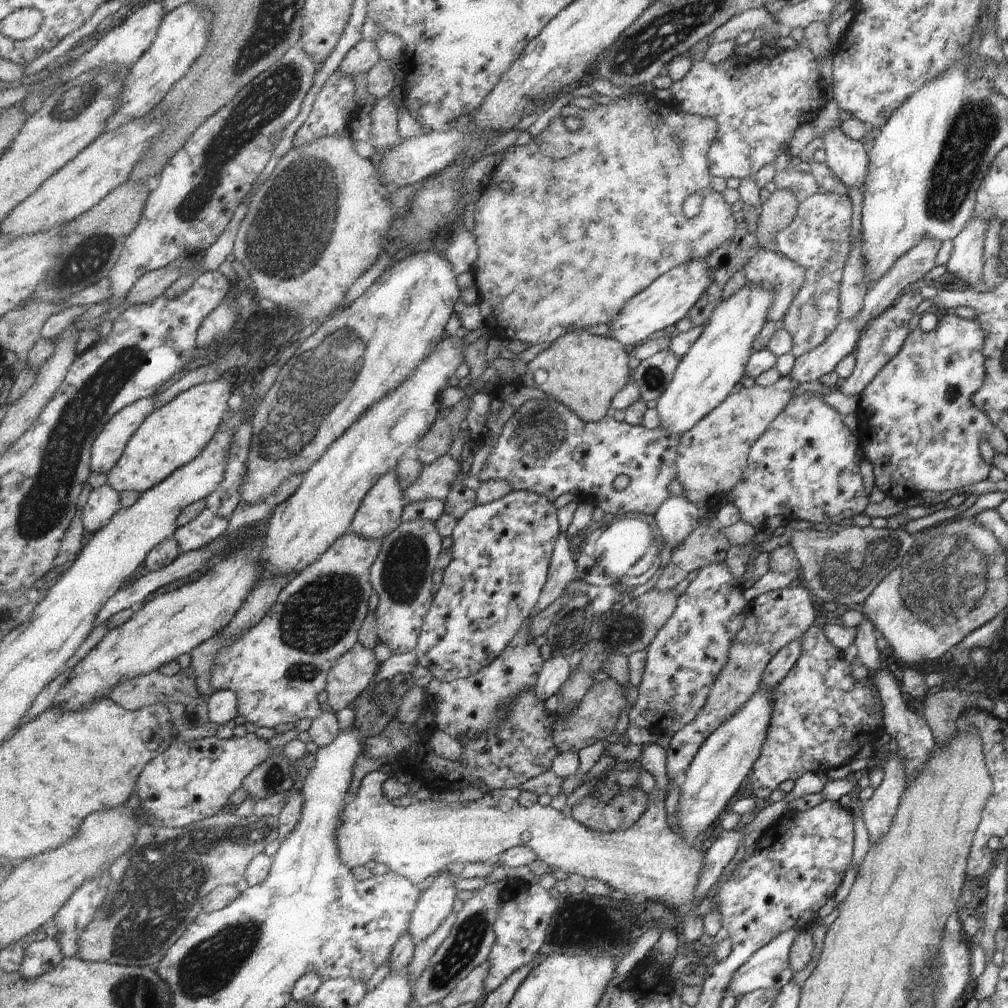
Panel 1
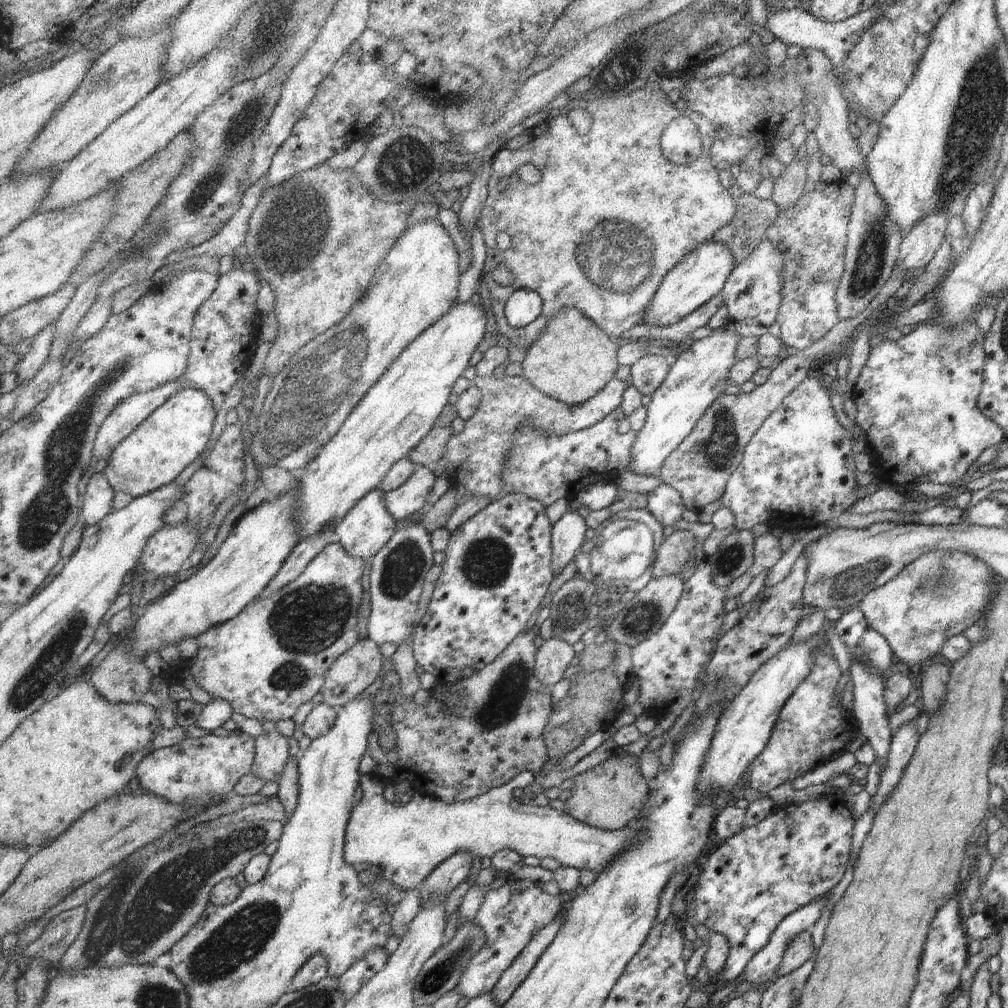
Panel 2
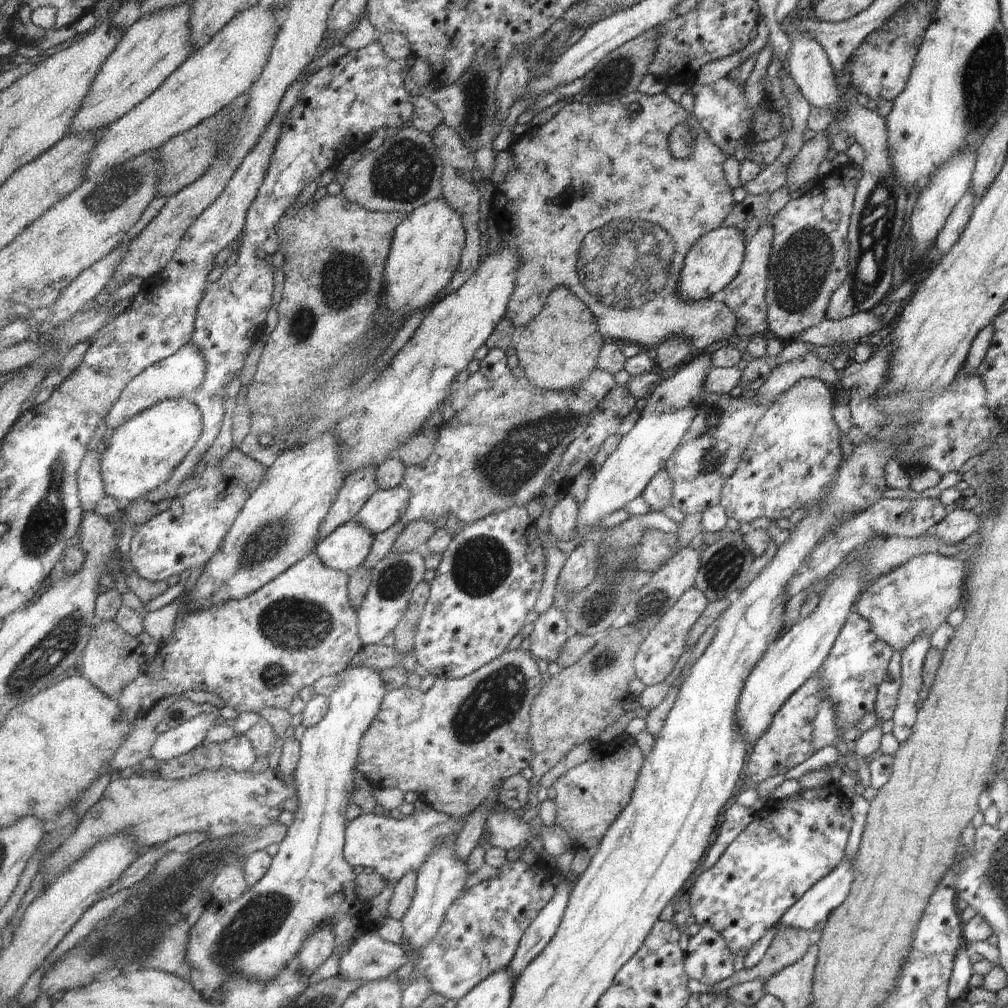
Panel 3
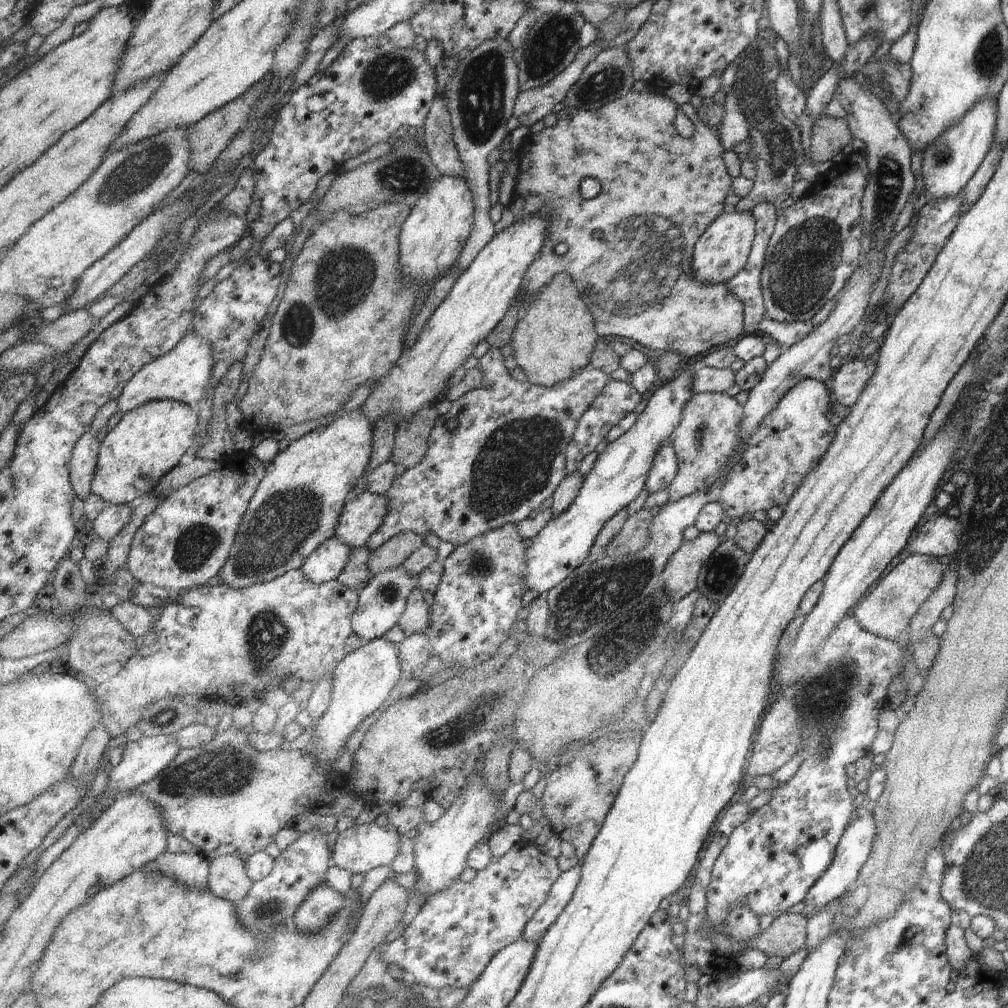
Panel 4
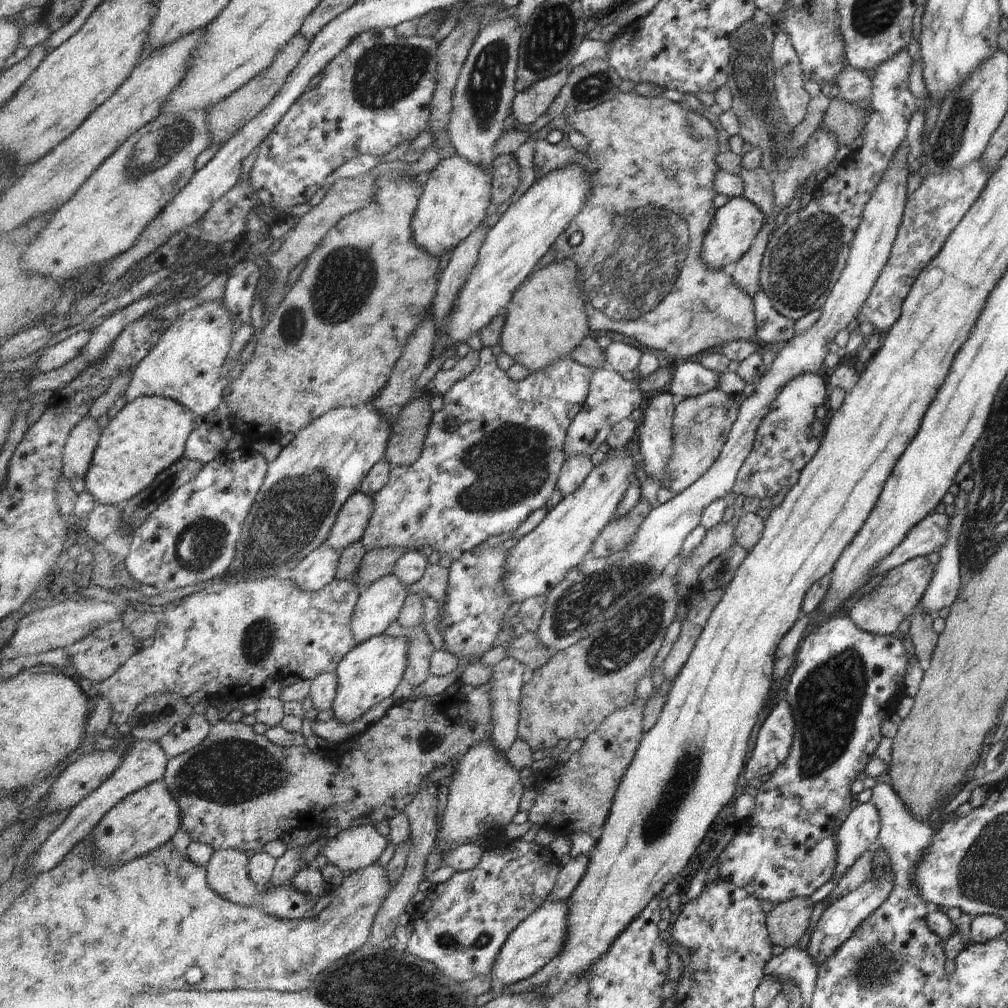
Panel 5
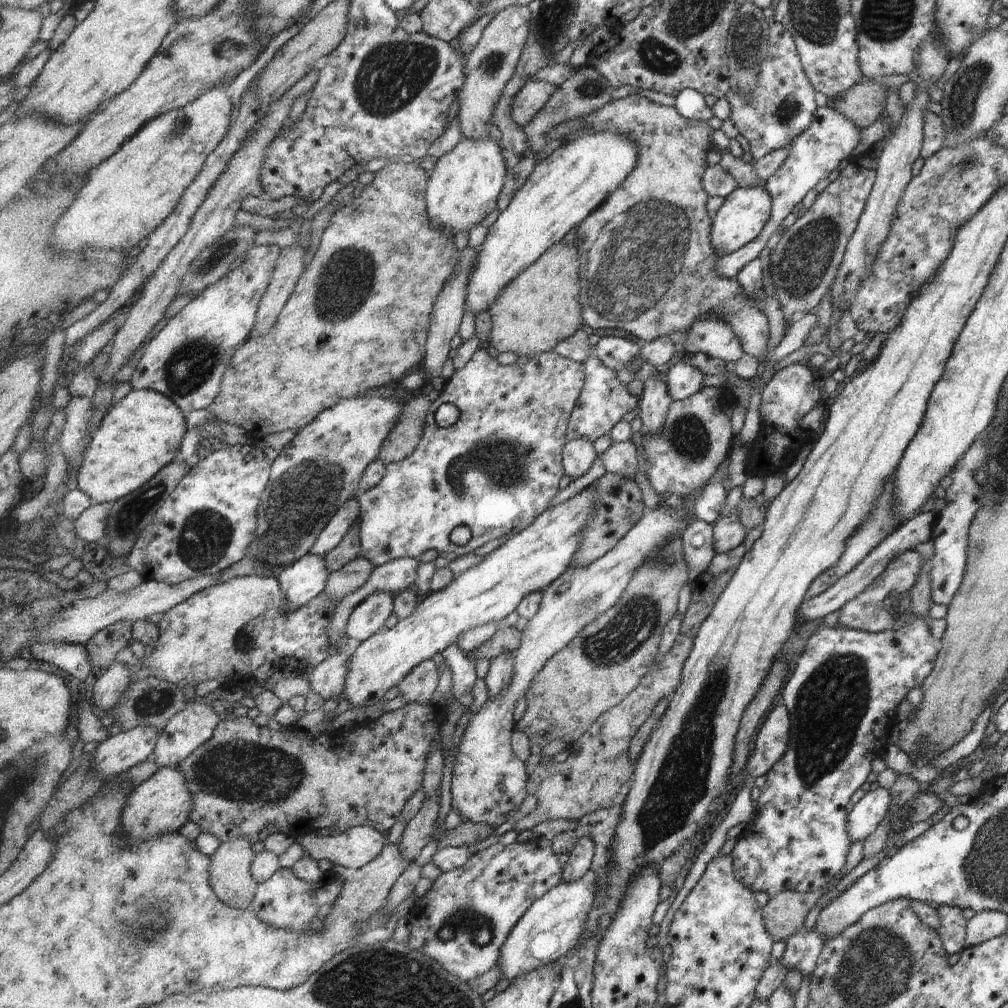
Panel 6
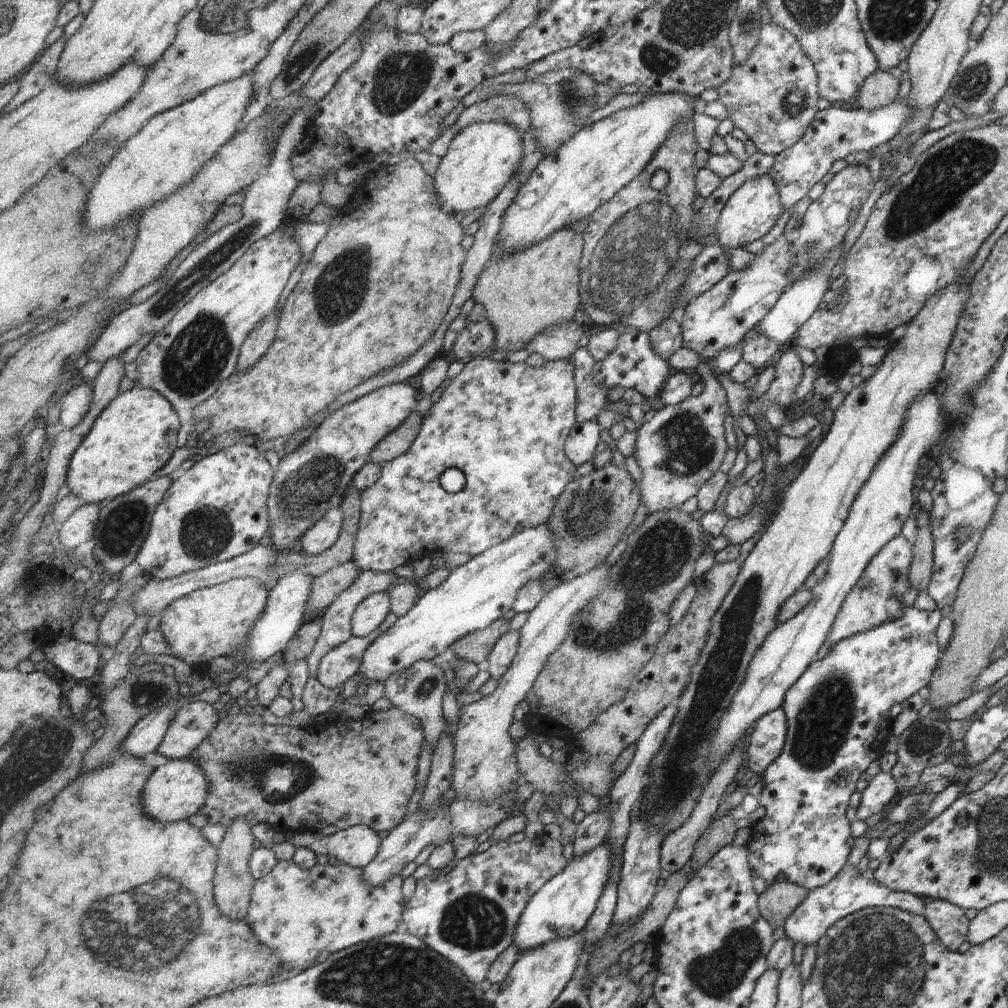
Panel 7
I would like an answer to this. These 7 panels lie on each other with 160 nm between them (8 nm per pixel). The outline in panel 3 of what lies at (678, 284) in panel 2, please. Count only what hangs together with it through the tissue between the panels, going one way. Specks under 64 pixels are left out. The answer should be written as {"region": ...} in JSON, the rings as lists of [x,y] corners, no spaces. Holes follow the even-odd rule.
{"region":[[[723,224],[718,229],[703,235],[687,253],[686,264],[681,272],[680,293],[686,301],[705,301],[713,294],[727,288],[739,276],[745,258],[743,232]]]}

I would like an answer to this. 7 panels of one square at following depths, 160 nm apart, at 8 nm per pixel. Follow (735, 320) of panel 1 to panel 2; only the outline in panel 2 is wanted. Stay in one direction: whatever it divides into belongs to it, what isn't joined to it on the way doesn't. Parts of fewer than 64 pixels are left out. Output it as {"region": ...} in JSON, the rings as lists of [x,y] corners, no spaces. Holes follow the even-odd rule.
{"region":[[[729,318],[721,327],[711,331],[710,335],[702,339],[688,342],[685,350],[672,364],[665,382],[652,394],[647,406],[646,422],[638,431],[638,440],[632,451],[634,460],[630,472],[659,478],[670,454],[679,448],[698,426],[703,415],[726,392],[731,369],[739,361],[737,349],[743,336]]]}

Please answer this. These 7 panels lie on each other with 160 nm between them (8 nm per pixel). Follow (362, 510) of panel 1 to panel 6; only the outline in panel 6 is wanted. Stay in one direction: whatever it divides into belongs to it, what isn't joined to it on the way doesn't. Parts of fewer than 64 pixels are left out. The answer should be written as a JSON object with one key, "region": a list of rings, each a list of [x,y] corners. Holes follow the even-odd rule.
{"region":[[[309,553],[301,560],[279,570],[278,581],[290,609],[301,608],[326,590],[330,568],[321,555]]]}

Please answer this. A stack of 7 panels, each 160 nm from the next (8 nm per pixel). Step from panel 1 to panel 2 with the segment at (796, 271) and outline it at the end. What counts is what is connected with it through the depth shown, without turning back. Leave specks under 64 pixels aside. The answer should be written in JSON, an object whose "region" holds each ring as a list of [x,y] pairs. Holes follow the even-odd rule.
{"region":[[[766,238],[759,241],[749,254],[731,273],[722,295],[725,296],[729,319],[733,320],[742,336],[758,337],[767,333],[778,313],[782,299],[782,256]]]}

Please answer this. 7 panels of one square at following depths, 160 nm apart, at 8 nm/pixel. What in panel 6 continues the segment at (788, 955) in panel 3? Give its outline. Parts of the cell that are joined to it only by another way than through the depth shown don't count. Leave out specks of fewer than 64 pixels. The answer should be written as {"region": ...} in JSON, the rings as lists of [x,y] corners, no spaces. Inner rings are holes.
{"region":[[[834,881],[822,892],[820,889],[806,893],[781,891],[773,898],[768,899],[762,908],[766,931],[771,937],[774,937],[775,942],[789,939],[802,928],[804,918],[807,916],[807,912],[814,907],[816,900],[837,883],[838,881]]]}

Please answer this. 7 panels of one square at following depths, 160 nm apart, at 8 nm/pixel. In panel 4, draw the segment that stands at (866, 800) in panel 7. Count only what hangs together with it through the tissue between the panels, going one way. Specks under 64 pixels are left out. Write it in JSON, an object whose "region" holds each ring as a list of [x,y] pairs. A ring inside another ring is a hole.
{"region":[[[858,806],[851,813],[847,826],[843,834],[839,837],[833,860],[827,867],[827,870],[807,889],[803,897],[805,906],[803,916],[806,920],[811,914],[816,913],[820,908],[829,905],[835,900],[839,900],[848,888],[858,877],[858,872],[867,860],[871,850],[871,843],[874,835],[874,824],[870,815],[869,807]]]}

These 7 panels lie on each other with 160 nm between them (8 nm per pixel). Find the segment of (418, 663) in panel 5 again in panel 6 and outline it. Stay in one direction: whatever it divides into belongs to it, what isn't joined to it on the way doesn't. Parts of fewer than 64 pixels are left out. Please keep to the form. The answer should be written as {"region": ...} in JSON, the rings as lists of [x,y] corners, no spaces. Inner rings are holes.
{"region":[[[429,659],[423,661],[418,667],[415,667],[405,680],[402,680],[401,684],[397,686],[399,688],[400,695],[409,703],[433,703],[433,696],[438,695],[438,686],[440,683],[440,674],[438,671],[437,663]]]}

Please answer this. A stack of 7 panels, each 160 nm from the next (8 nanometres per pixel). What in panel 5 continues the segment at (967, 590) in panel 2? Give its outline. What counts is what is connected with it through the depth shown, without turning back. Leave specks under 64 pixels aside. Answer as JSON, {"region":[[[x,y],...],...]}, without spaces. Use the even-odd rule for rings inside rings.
{"region":[[[915,557],[889,569],[884,572],[879,585],[857,598],[857,602],[849,608],[847,616],[863,632],[874,635],[901,634],[929,584],[933,569],[934,565],[925,557]]]}

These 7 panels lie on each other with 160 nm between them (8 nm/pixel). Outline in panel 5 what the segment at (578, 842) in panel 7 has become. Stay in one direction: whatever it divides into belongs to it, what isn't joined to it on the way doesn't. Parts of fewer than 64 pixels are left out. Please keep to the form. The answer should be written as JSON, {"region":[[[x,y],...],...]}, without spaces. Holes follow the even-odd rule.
{"region":[[[590,856],[572,857],[559,873],[558,882],[555,883],[551,898],[567,902],[586,875],[589,863]]]}

